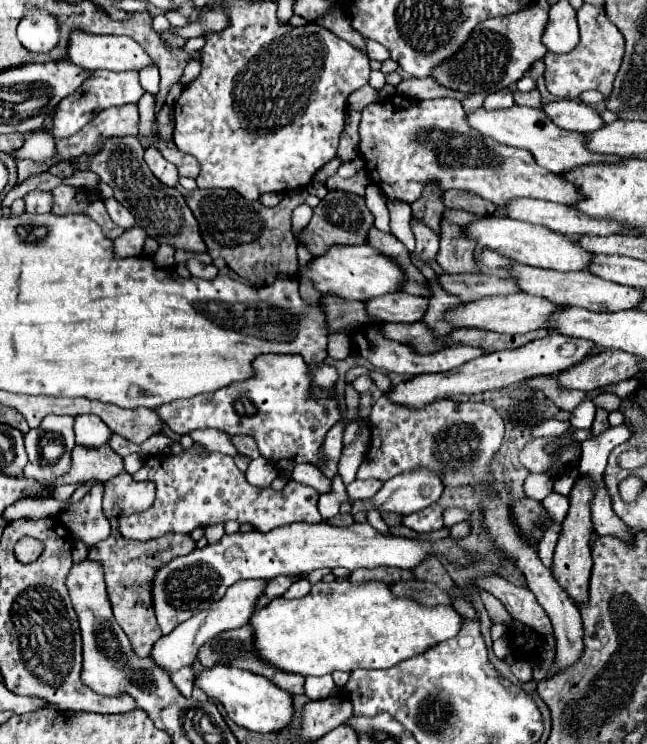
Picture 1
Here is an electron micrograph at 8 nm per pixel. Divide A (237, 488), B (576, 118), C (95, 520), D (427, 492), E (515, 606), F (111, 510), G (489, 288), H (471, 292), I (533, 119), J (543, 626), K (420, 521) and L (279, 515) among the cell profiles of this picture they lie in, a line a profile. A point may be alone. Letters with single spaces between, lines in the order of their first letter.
A L
B
C
D
E J
F
G H
I
K

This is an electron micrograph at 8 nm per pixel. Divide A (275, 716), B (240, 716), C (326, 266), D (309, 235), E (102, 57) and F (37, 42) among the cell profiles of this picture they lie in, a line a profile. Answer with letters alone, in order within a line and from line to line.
A B
C
D
E
F

